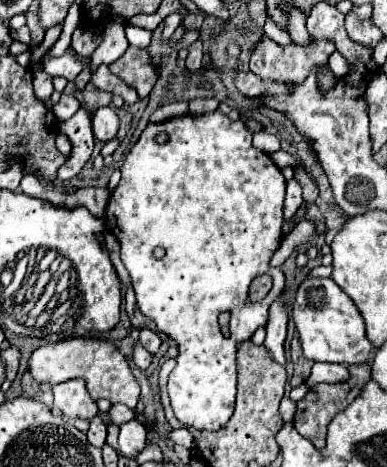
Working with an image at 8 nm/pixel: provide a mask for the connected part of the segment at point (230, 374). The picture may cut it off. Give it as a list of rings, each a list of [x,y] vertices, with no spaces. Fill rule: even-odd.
[[[220,110],[208,112],[208,114],[186,114],[186,116],[176,116],[176,118],[166,118],[160,124],[148,124],[146,130],[142,132],[140,140],[132,146],[132,150],[128,152],[124,164],[122,164],[122,178],[116,186],[116,190],[110,194],[108,206],[106,206],[106,214],[104,214],[104,224],[108,228],[108,232],[112,232],[118,242],[120,242],[120,258],[132,278],[132,286],[136,292],[136,304],[140,308],[140,312],[148,318],[152,318],[156,322],[156,328],[160,332],[164,332],[166,336],[170,336],[172,340],[176,340],[178,344],[178,358],[176,358],[176,368],[170,374],[168,380],[168,394],[172,400],[172,408],[176,418],[186,424],[192,426],[196,430],[220,430],[232,416],[234,410],[234,396],[236,396],[236,348],[240,342],[248,340],[260,326],[266,326],[268,320],[268,308],[270,304],[282,294],[284,290],[284,272],[282,268],[270,268],[270,258],[272,254],[280,248],[284,232],[282,232],[282,224],[284,224],[284,194],[286,194],[286,180],[280,172],[280,168],[272,162],[270,154],[254,148],[252,144],[252,132],[248,130],[248,126],[242,120],[232,122],[226,114],[222,114]],[[166,132],[170,136],[170,140],[166,144],[156,144],[156,134]],[[156,248],[164,250],[164,258],[156,258],[153,254]],[[258,274],[272,274],[274,276],[274,286],[270,290],[270,294],[262,300],[262,304],[246,304],[248,302],[248,290],[250,290],[250,282],[258,276]],[[220,312],[230,312],[230,338],[224,338],[218,326],[218,316]]]

